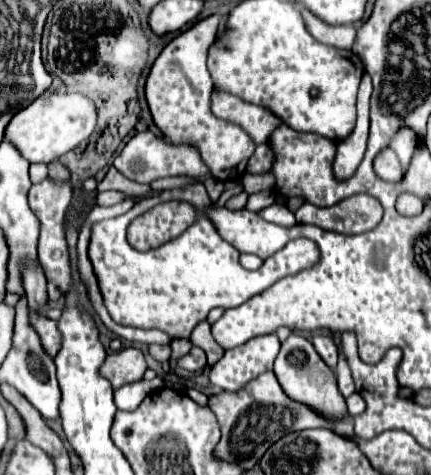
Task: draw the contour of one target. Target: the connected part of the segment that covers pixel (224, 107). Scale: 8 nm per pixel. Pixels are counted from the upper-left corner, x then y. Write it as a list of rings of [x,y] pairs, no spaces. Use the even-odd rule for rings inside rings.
[[[214,88],[212,92],[212,114],[240,124],[256,144],[268,140],[270,134],[282,124],[282,120],[268,108],[250,104],[230,92],[222,92],[220,88]]]

